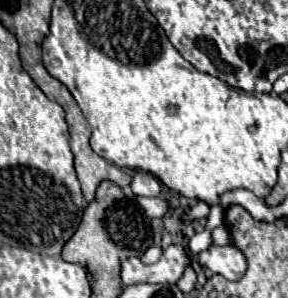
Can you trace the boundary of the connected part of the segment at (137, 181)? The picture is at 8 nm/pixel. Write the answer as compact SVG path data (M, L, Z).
M136 171L132 175L130 189L134 195L140 195L140 197L158 197L160 195L160 181L152 173Z

